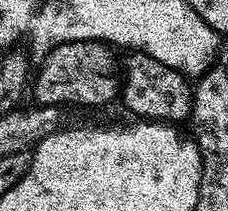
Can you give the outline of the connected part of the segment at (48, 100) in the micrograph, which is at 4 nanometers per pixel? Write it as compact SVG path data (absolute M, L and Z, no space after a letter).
M69 41L57 45L41 58L42 66L37 66L36 76L32 81L32 97L39 106L57 105L106 105L109 101L117 102L122 87L123 70L120 57L104 41Z

